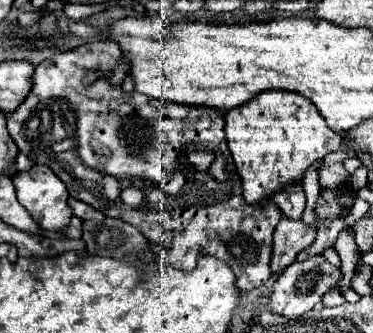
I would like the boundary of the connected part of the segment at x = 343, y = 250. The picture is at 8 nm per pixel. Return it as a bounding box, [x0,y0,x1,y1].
[335,228,357,274]

